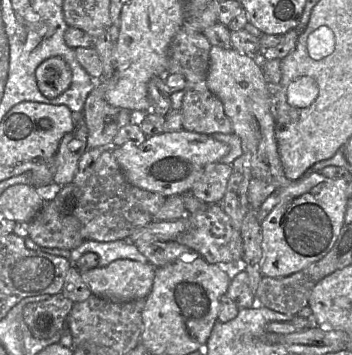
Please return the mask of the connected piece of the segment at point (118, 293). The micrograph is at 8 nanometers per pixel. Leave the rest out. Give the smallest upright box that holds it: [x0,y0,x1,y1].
[79,260,156,302]

